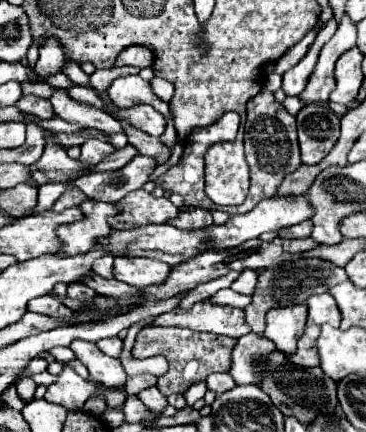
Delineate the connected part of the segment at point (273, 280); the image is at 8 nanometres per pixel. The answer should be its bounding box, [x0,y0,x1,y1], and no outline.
[245,258,347,336]

